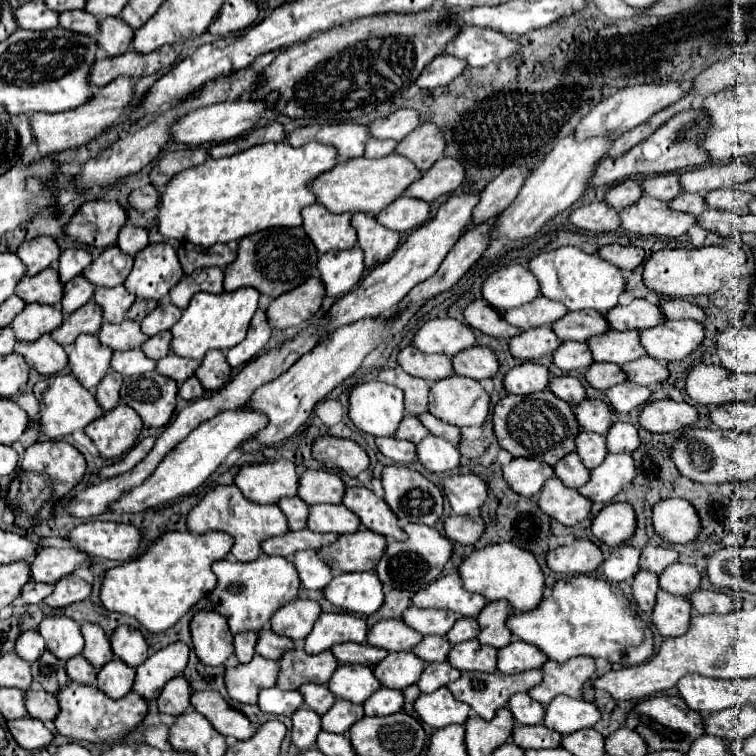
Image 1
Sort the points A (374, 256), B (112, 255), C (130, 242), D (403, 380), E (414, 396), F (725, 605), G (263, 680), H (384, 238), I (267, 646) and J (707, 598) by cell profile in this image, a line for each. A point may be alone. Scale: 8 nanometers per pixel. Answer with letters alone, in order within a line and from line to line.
A H
B
C
D E
F J
G
I

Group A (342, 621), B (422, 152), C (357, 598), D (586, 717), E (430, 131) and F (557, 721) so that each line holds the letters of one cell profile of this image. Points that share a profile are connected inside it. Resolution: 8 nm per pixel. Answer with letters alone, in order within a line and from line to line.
A
B E
C
D F

